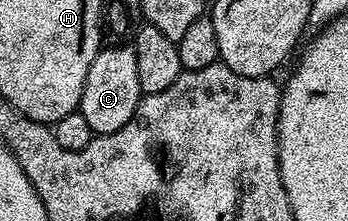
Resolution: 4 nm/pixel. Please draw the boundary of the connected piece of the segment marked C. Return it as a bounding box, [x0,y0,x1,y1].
[79,45,144,135]

